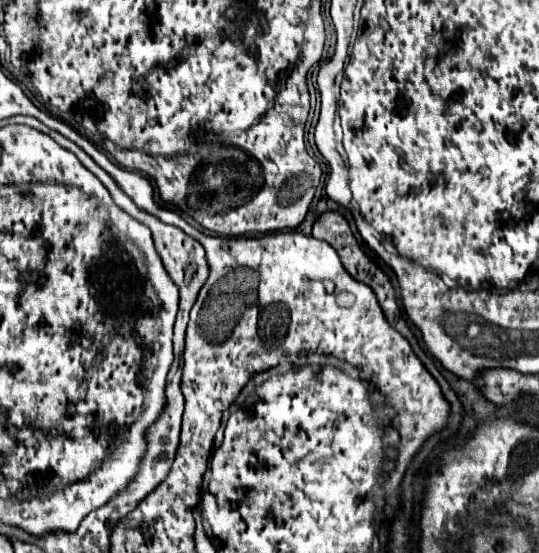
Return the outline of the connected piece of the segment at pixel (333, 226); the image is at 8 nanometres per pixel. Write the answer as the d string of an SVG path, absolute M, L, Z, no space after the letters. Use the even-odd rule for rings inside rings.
M327 211L327 213L319 215L317 221L313 223L313 237L321 239L321 241L327 241L327 243L337 251L337 255L341 257L341 263L343 263L343 267L347 269L347 273L349 273L355 281L365 283L365 285L369 285L369 287L373 289L373 293L375 293L375 297L377 297L381 309L383 309L385 315L389 317L389 323L391 323L393 327L397 327L397 331L401 331L403 335L405 335L405 333L411 333L409 327L407 327L407 323L405 323L405 319L403 319L403 315L401 315L401 311L399 311L397 297L395 297L395 289L393 289L389 277L361 251L357 239L353 237L353 233L351 233L351 229L349 229L347 219L345 219L341 213L337 213L337 211ZM389 311L393 311L393 313L389 313Z

